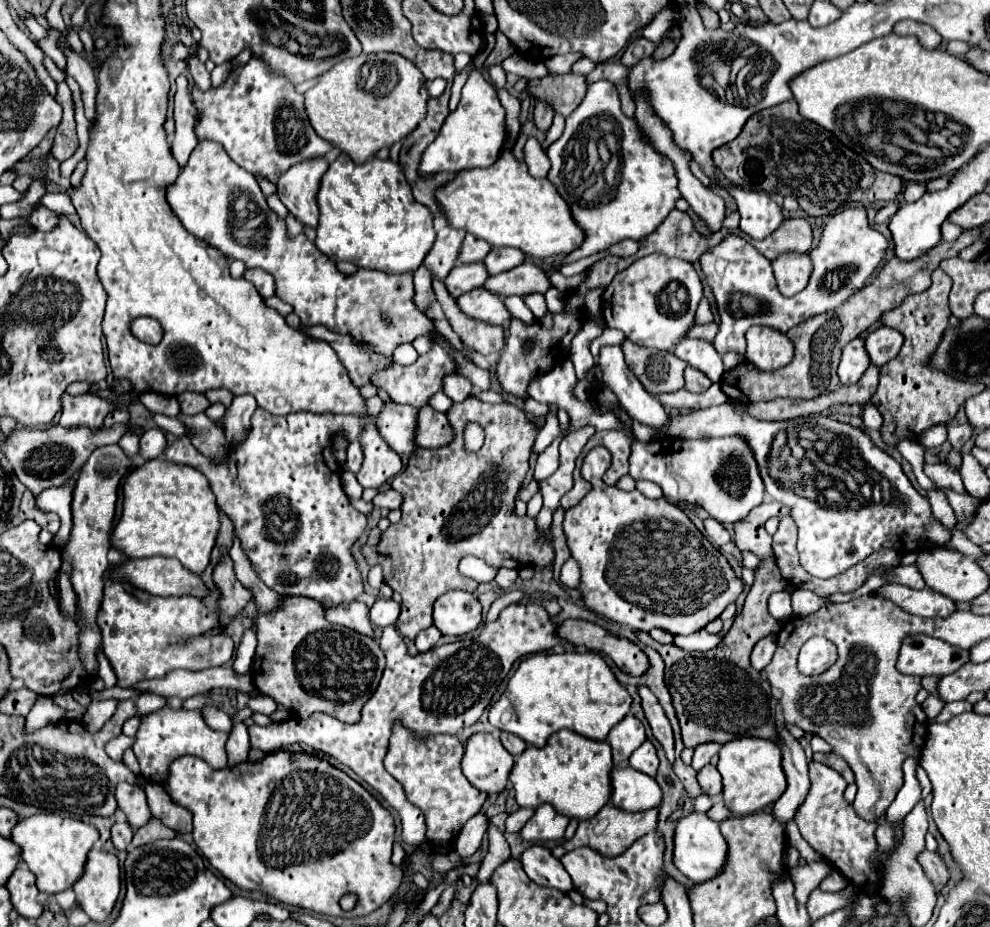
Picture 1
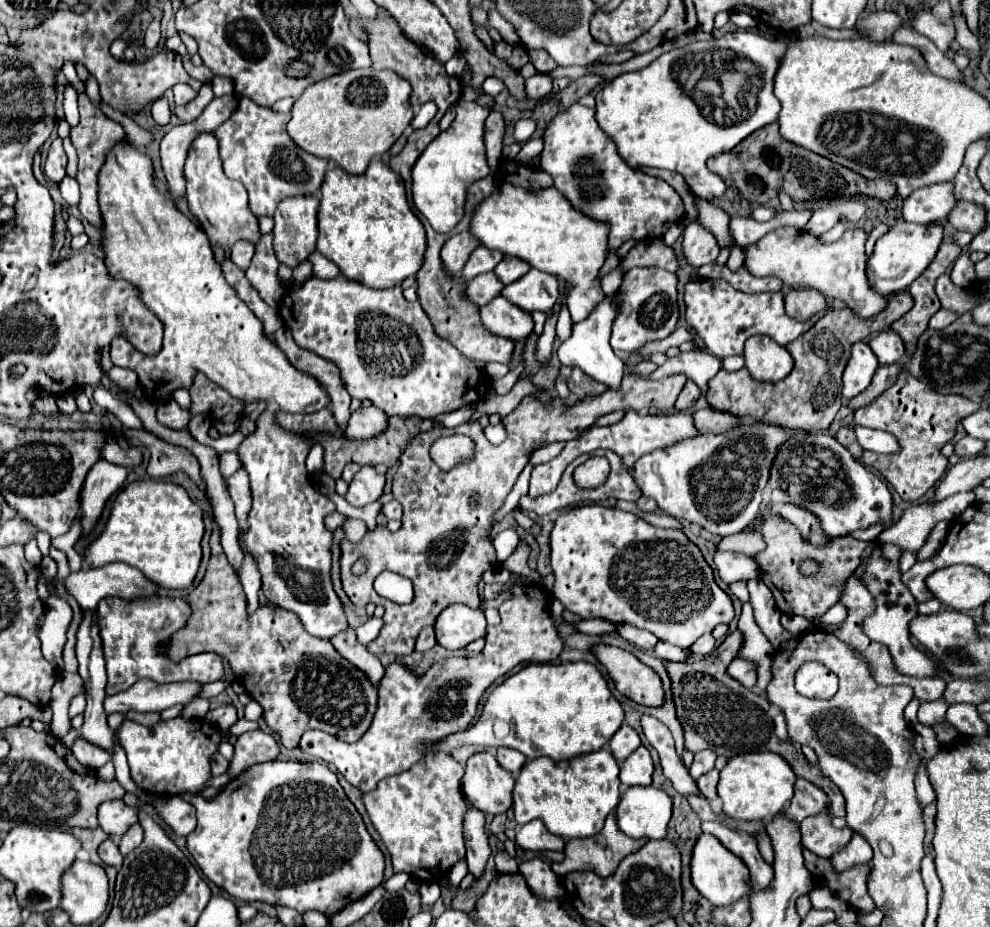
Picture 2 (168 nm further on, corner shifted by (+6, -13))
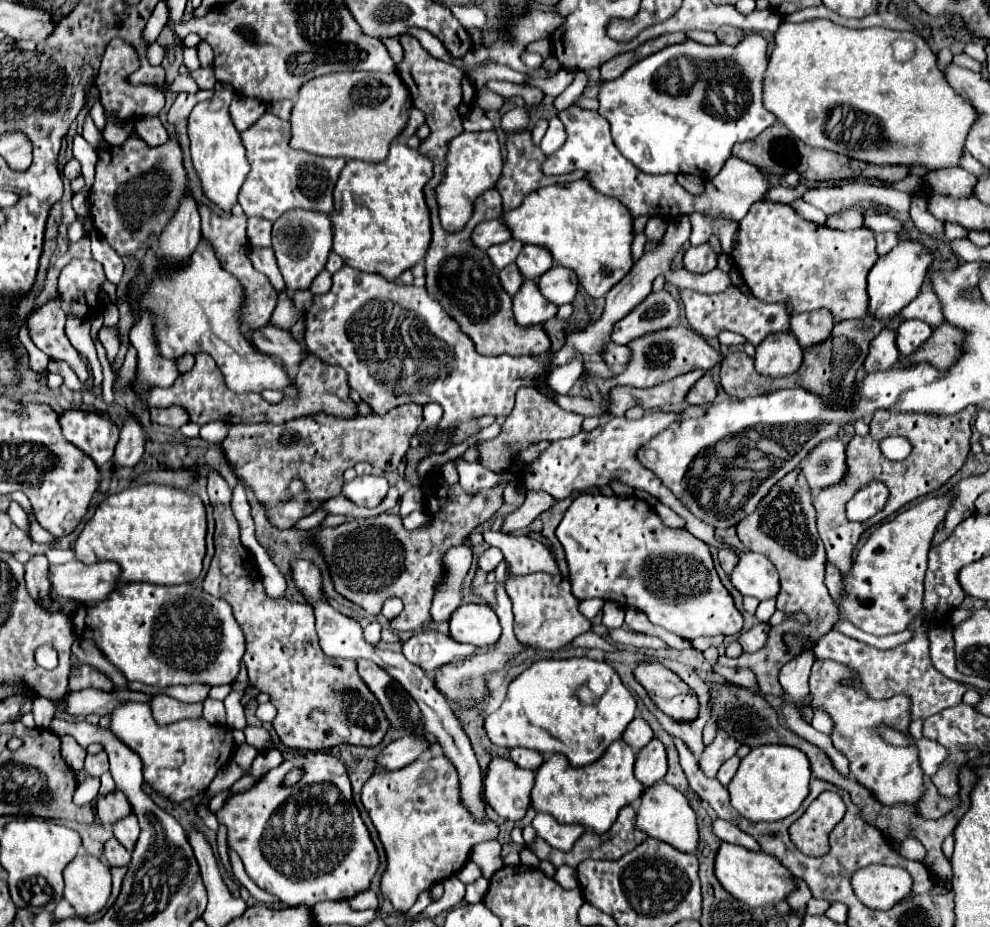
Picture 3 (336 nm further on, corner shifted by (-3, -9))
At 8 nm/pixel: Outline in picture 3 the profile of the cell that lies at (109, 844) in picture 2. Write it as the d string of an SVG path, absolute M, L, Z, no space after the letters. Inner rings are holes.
M109 838L105 842L105 854L103 856L109 862L109 866L127 866L131 862L131 854L115 838Z

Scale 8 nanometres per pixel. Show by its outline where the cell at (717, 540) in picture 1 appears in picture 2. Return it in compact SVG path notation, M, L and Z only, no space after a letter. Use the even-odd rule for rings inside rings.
M716 550L714 552L714 564L718 568L720 578L726 584L732 584L736 580L750 580L750 578L758 578L760 576L760 568L756 566L756 562L740 552L722 552Z

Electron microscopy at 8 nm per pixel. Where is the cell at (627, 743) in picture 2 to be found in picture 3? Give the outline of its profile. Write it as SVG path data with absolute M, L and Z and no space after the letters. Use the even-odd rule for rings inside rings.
M637 716L637 718L627 726L627 730L623 732L623 740L625 740L629 746L633 746L635 750L641 750L643 746L647 746L647 742L653 740L653 730L651 730L651 726L649 726L641 716Z

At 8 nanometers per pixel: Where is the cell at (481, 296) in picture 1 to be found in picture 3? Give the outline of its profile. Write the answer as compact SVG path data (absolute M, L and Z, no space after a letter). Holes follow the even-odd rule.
M525 280L519 294L515 294L513 312L515 312L515 320L521 326L529 326L529 324L541 324L553 318L557 314L557 306L543 298L535 280Z

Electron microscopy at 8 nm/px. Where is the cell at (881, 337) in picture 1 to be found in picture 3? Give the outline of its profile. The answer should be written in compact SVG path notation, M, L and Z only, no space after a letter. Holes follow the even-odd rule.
M903 320L897 328L897 348L901 354L913 354L925 340L929 340L933 328L923 320Z

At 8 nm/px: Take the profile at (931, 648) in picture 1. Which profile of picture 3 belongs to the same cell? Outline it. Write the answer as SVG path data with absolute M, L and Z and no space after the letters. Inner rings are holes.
M949 494L933 496L879 524L859 548L851 570L841 574L843 592L837 600L839 614L863 632L883 636L903 632L923 606L923 580L927 554L937 524L949 510Z

